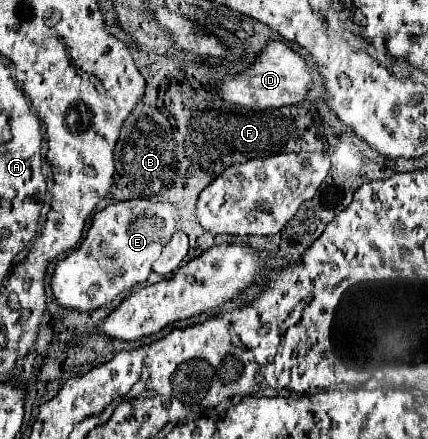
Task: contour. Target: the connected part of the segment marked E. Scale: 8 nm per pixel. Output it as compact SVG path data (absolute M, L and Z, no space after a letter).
M133 198L129 202L115 202L95 212L91 226L79 246L57 262L49 286L57 304L75 310L95 310L111 302L131 286L143 284L153 272L151 266L159 258L163 244L179 224L173 220L173 206L163 202L149 202Z

